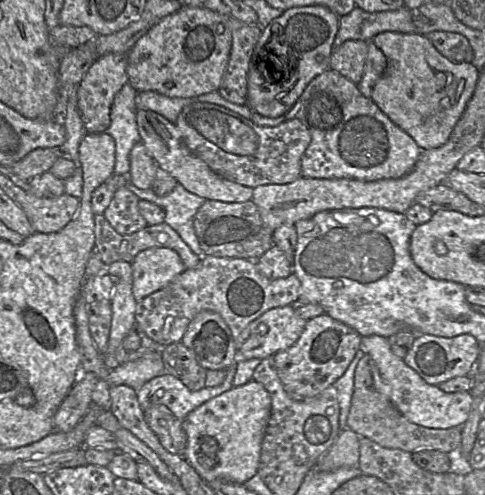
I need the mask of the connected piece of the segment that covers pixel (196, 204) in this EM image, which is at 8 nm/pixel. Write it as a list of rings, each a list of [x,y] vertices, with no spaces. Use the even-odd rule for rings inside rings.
[[[128,182],[127,188],[136,194],[140,200],[160,206],[165,212],[164,222],[173,228],[198,256],[206,254],[202,250],[194,230],[194,217],[206,199],[187,191],[177,183],[172,192],[166,196],[157,196],[152,189],[141,190]]]

